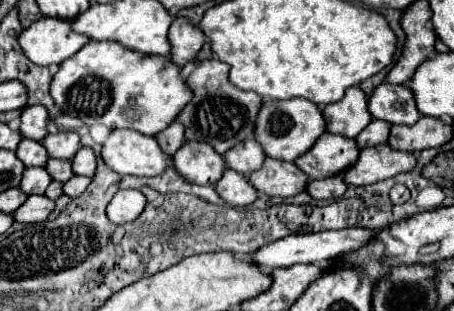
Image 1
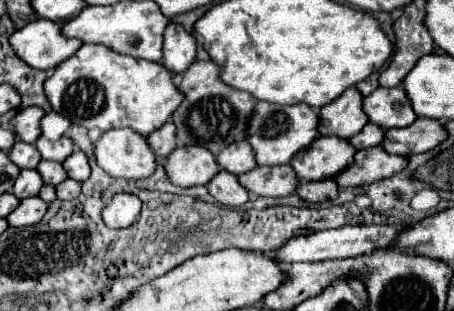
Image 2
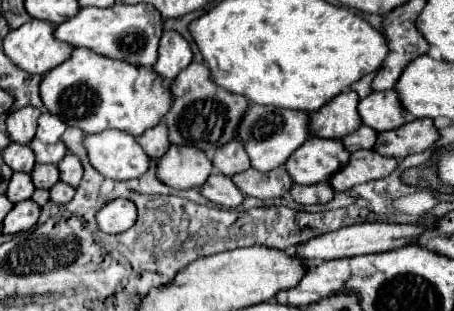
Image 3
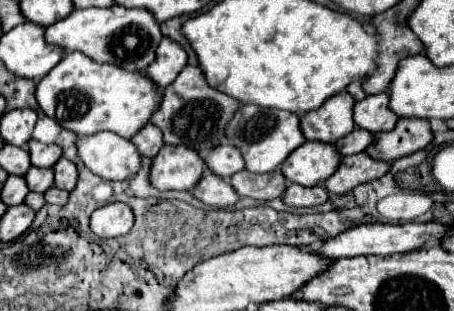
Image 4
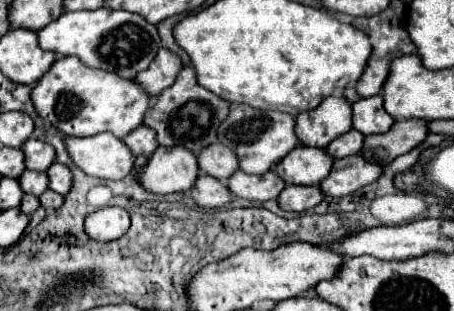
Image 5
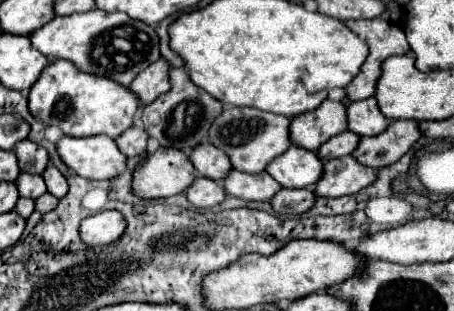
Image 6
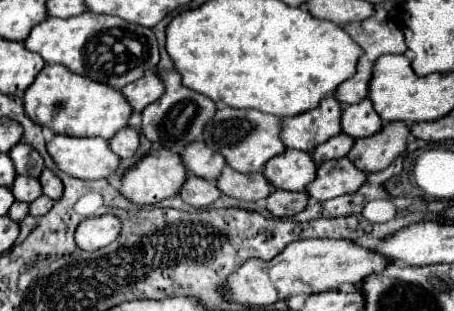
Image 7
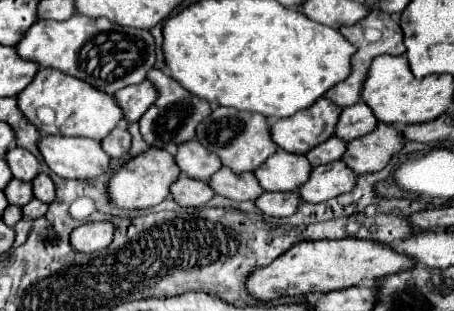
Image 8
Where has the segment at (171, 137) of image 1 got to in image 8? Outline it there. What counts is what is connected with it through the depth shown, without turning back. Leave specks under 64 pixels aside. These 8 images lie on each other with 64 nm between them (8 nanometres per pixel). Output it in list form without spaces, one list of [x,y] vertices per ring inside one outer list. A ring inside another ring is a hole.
[[[118,124],[118,128],[114,128],[110,132],[110,136],[106,136],[102,140],[102,148],[112,156],[112,158],[128,158],[130,154],[130,146],[132,146],[132,136],[126,128],[126,124]]]

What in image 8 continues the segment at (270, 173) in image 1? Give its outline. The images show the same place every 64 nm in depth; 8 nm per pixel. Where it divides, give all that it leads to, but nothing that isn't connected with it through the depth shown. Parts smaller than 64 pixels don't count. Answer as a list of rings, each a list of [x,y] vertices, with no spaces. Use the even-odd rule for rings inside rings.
[[[220,168],[208,182],[212,190],[220,196],[226,196],[230,200],[256,200],[264,194],[264,188],[260,188],[260,182],[252,172],[236,174],[230,168]]]

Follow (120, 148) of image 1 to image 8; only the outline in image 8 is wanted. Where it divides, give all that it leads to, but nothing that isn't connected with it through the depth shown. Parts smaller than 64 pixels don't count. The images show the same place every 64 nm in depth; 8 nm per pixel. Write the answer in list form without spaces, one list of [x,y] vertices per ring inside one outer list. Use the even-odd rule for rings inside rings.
[[[44,136],[38,148],[50,170],[62,178],[90,180],[110,170],[112,158],[92,138]]]

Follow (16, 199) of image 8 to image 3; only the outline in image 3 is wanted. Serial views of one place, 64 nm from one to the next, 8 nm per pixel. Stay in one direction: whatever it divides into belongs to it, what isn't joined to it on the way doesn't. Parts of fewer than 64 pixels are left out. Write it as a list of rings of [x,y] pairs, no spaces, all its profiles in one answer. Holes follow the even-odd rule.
[[[36,164],[32,178],[36,188],[52,188],[56,182],[60,182],[60,170],[56,164]]]

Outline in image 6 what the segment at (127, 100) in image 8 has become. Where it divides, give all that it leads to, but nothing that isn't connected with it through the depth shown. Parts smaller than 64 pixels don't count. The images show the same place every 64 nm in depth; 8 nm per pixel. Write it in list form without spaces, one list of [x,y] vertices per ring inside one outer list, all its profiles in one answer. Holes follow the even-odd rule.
[[[162,56],[160,60],[156,60],[156,64],[150,64],[144,72],[140,72],[140,76],[136,76],[136,80],[132,80],[132,84],[128,88],[136,96],[140,96],[142,106],[150,104],[160,94],[168,92],[168,88],[170,88],[170,84],[168,84],[168,68],[172,68],[172,66]]]

